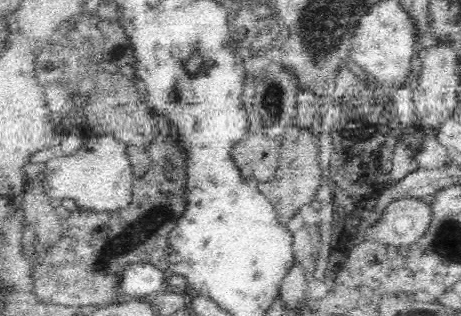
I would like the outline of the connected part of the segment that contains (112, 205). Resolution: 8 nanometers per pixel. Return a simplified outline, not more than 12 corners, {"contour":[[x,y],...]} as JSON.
{"contour":[[90,136],[53,157],[50,198],[115,211],[131,203],[133,169],[121,139]]}

